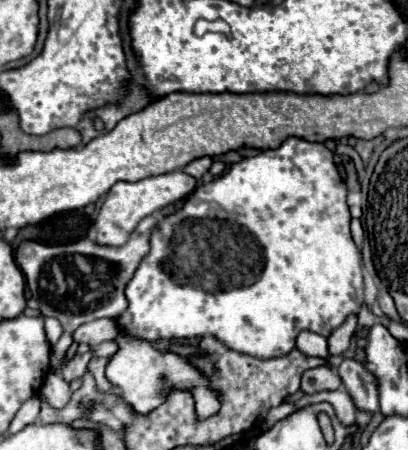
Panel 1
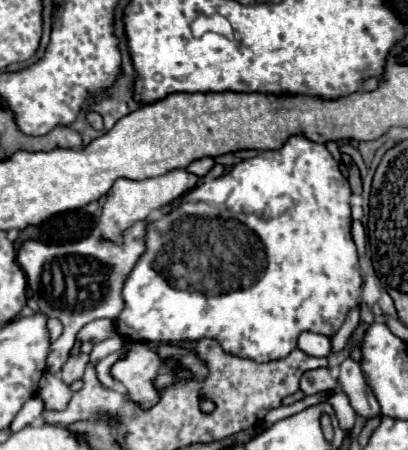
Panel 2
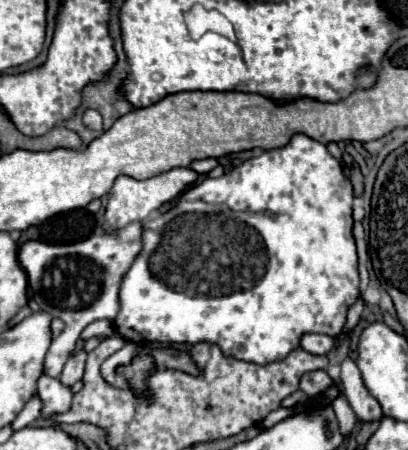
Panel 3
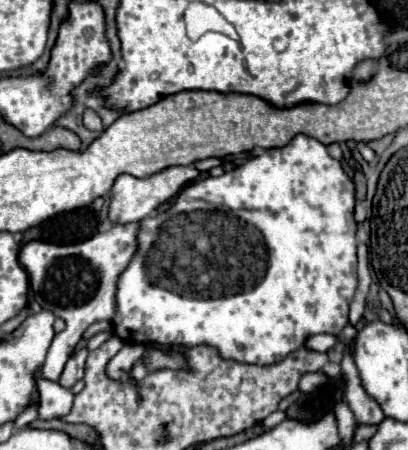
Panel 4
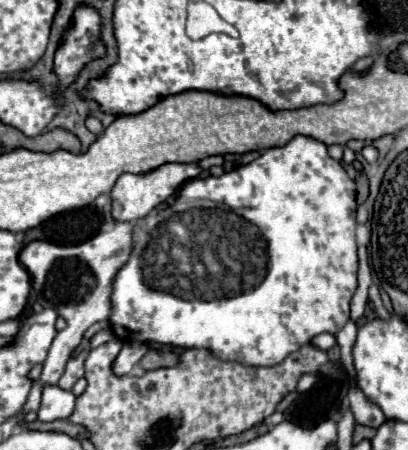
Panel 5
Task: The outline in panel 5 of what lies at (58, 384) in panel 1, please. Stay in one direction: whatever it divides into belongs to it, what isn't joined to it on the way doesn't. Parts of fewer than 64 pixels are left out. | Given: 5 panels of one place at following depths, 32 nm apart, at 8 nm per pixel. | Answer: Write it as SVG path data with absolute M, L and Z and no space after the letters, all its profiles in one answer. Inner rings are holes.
M46 386L42 392L42 406L38 410L38 418L42 422L66 420L74 412L76 396L58 386Z

